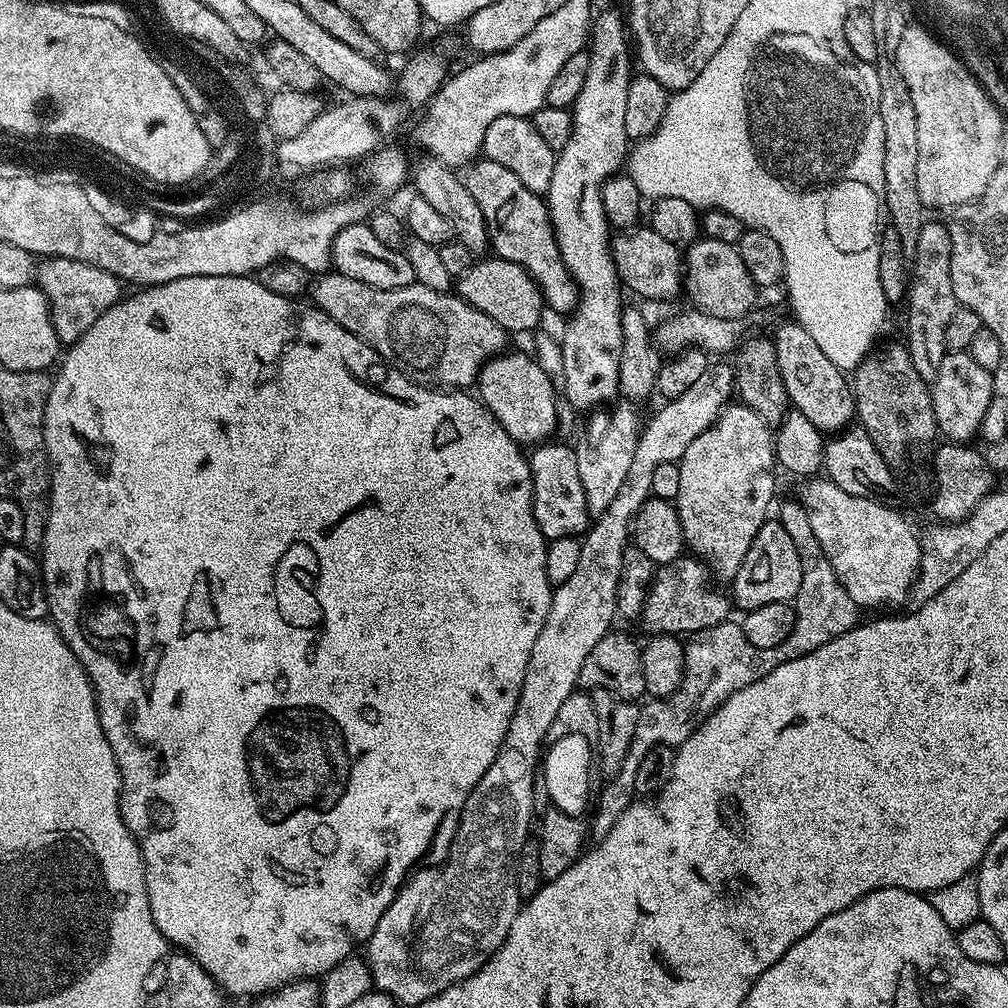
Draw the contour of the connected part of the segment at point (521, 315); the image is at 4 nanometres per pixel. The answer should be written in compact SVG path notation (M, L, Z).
M491 258L492 260L477 259L459 278L455 281L454 288L460 299L464 300L469 306L477 308L482 314L494 318L498 326L502 326L505 333L528 332L540 320L540 315L546 312L544 297L540 294L540 287L532 280L532 275L526 269L518 266L509 260Z

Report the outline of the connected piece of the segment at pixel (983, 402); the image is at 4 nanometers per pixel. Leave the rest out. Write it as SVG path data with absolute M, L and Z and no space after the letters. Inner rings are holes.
M945 351L942 366L938 366L938 374L930 382L934 418L939 435L948 442L972 442L977 439L982 418L986 418L986 410L994 399L994 381L992 373L986 371L967 352Z

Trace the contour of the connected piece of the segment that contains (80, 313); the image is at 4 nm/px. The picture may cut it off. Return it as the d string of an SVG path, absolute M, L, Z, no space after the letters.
M48 258L39 265L38 287L48 300L48 311L52 313L52 325L61 345L74 343L110 306L122 299L122 281L118 277L81 260L70 258Z

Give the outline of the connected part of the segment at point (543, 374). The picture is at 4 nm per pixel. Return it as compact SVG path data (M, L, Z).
M511 350L505 351L503 354L497 354L492 357L491 360L487 360L480 367L480 375L478 377L478 389L480 388L480 392L478 391L478 399L484 407L489 408L490 411L494 414L494 418L503 428L506 430L506 434L510 434L510 438L514 438L517 442L524 446L532 446L537 442L544 442L549 439L548 436L552 431L556 428L556 396L558 400L558 392L552 389L552 380L550 377L549 369L543 368L542 366L538 366L538 362L531 356L523 356L520 352L511 352Z

